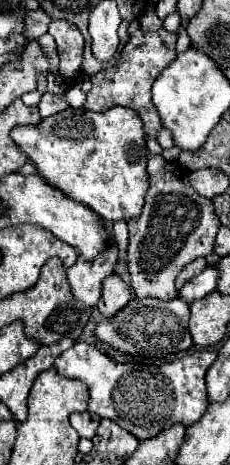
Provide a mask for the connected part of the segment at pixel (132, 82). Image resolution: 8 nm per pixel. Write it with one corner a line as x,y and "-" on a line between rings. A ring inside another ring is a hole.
158,29
158,31
134,31
122,51
120,63
114,65
114,69
104,69
96,75
92,75
92,89
86,93
88,99
84,103
84,109
88,111
108,111
116,105
120,107
130,107
134,109
142,123
144,123
144,131
148,137
156,139
158,131
160,131
160,117
156,115
156,107
152,107
152,97
150,97
150,89
152,83
158,79
160,71
164,71
164,67
168,67
174,59
176,59
176,41
178,41
178,33
170,33
166,29

